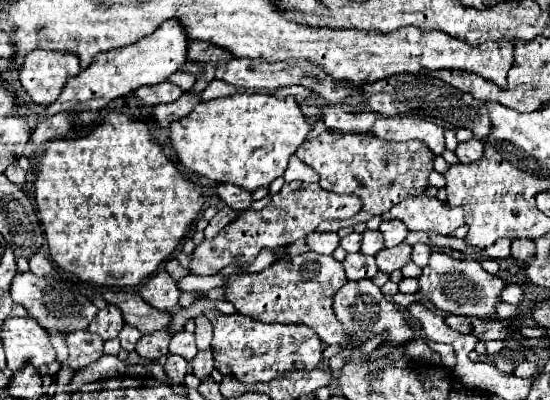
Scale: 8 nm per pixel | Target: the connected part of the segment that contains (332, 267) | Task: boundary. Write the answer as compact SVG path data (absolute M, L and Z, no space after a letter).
M310 251L304 255L280 259L262 273L232 275L224 291L228 295L228 301L242 315L258 319L262 323L302 323L316 329L326 345L350 345L350 335L345 333L332 311L332 297L346 281L348 279L342 263L338 263L332 255Z

